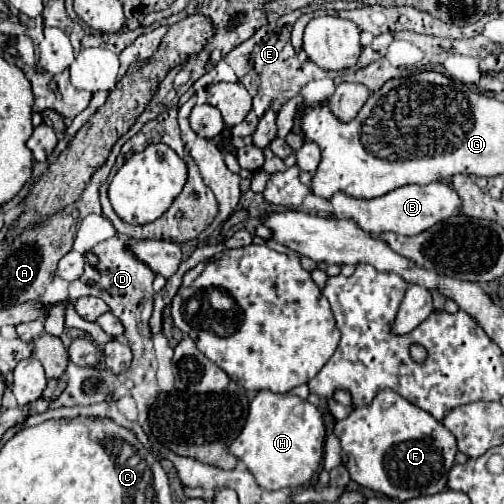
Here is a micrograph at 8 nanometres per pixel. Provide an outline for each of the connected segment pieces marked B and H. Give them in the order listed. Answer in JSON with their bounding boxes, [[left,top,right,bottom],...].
[[330,182,462,236],[230,390,326,488]]

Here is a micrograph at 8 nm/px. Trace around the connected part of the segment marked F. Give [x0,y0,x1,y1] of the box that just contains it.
[334,388,456,502]

